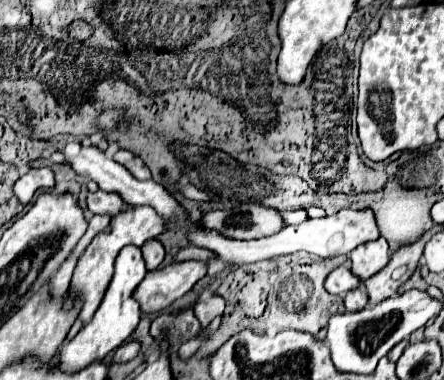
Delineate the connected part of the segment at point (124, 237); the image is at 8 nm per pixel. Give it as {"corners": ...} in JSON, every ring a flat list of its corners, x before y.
{"corners":[[149,206,129,208,127,212,121,212,119,216,113,216,109,226,93,238,93,242,87,246,85,254,79,258,77,268,73,272,73,280,71,280,71,294,69,294,69,300,67,300,67,308,73,304,75,298,81,298,83,308,79,312,79,320,83,324,87,324,93,318,95,310,99,308,99,304,103,300,103,292,107,290,107,284,111,282,111,276,113,276,115,256,121,252,121,248,127,246,127,244,133,244,133,246,141,248,147,240,159,238,167,228,169,226,165,224,165,220,159,214,155,214,155,210,149,208]]}

